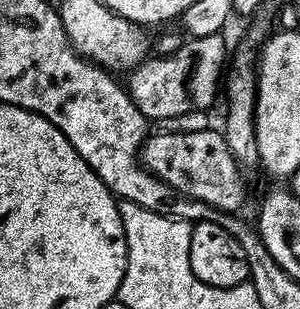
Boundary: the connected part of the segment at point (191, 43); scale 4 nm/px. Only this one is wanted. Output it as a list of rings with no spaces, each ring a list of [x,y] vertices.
[[[221,33],[189,37],[174,53],[169,53],[166,57],[150,56],[134,67],[128,74],[127,88],[135,107],[139,107],[144,117],[153,123],[165,121],[168,117],[181,117],[196,109],[211,108],[213,100],[216,97],[218,100],[223,74],[226,72],[223,38]]]

